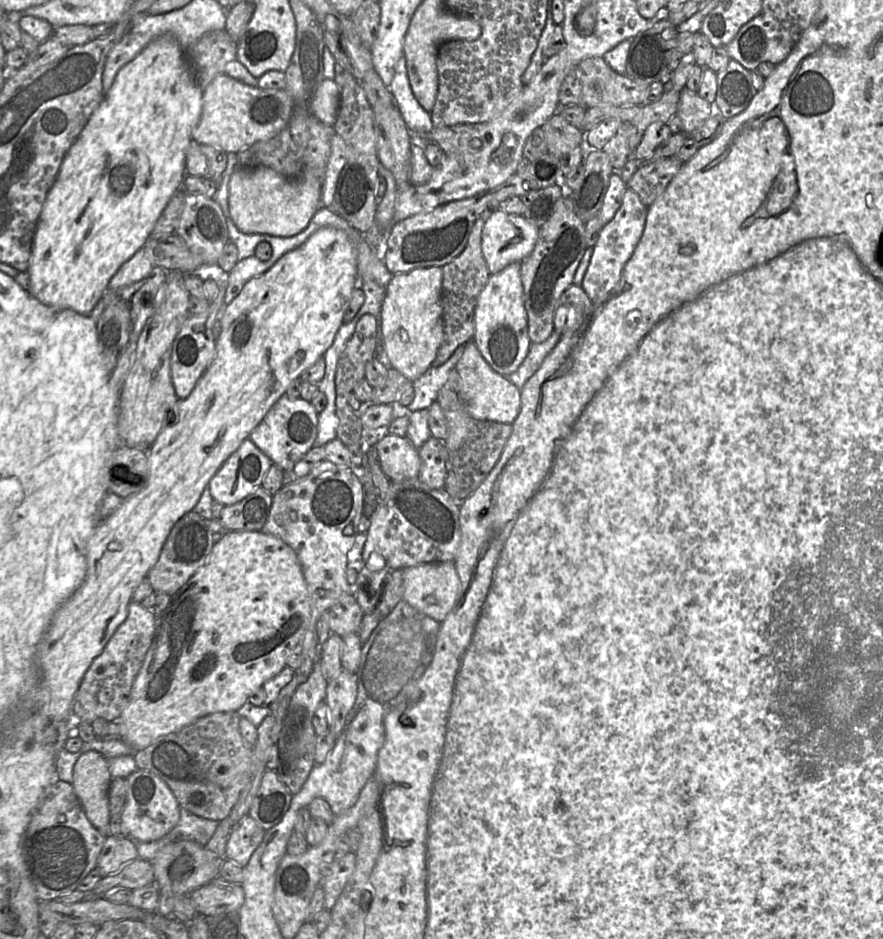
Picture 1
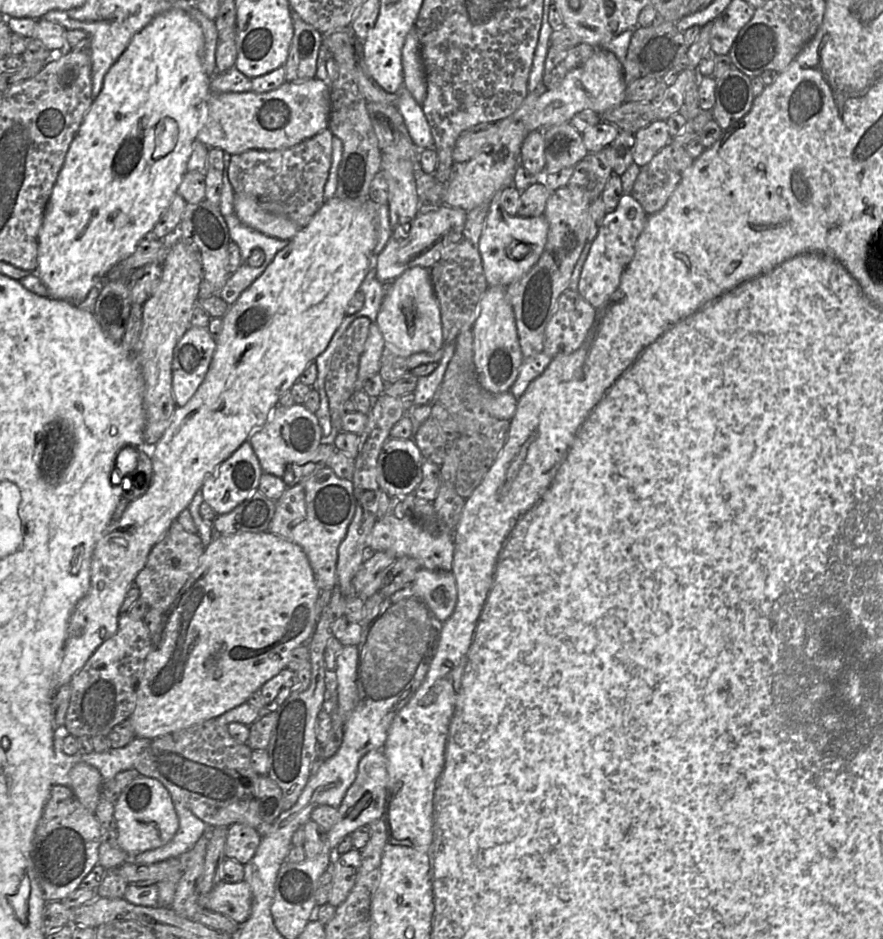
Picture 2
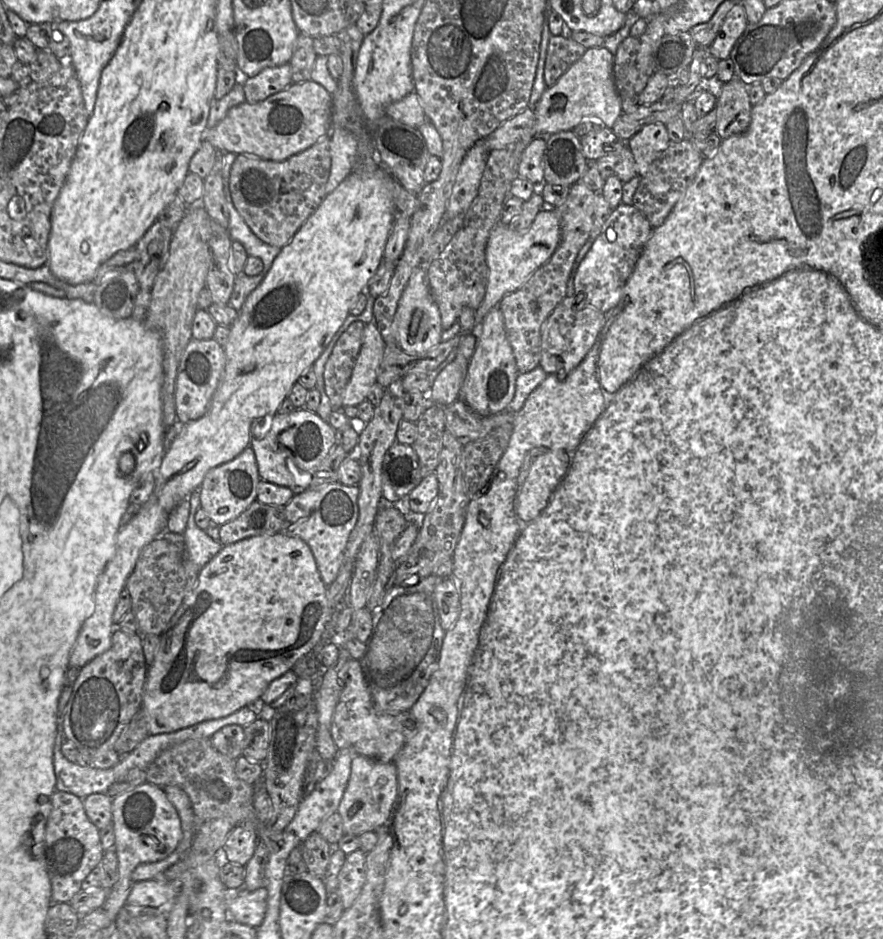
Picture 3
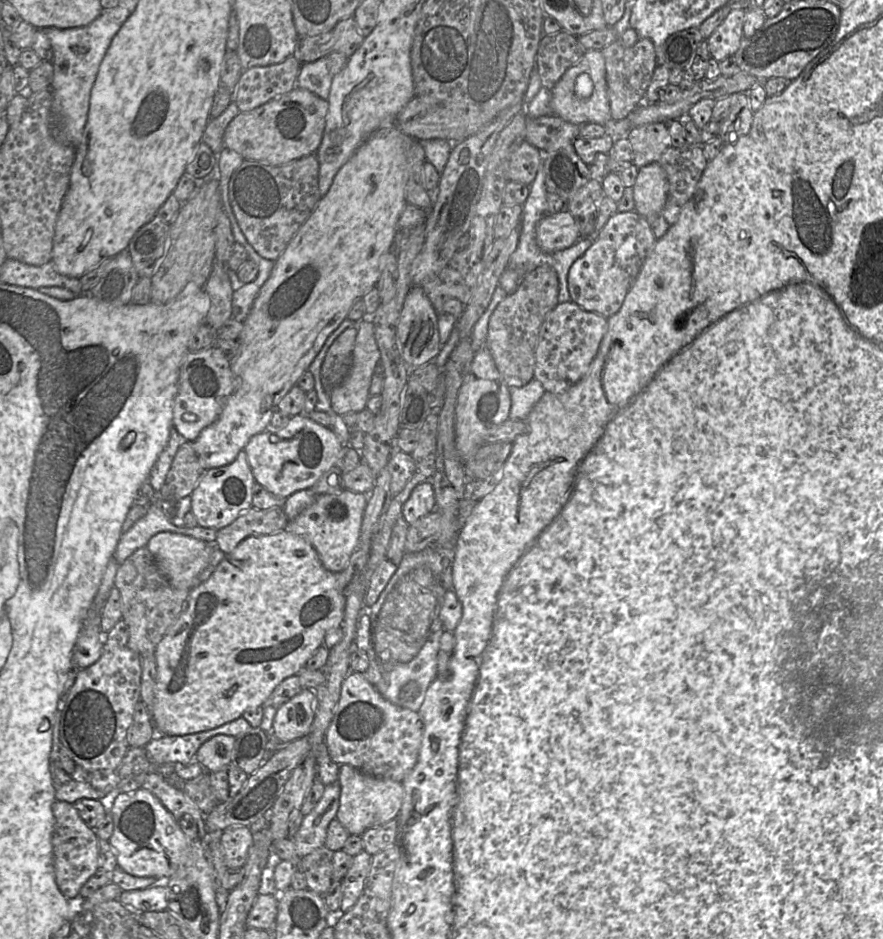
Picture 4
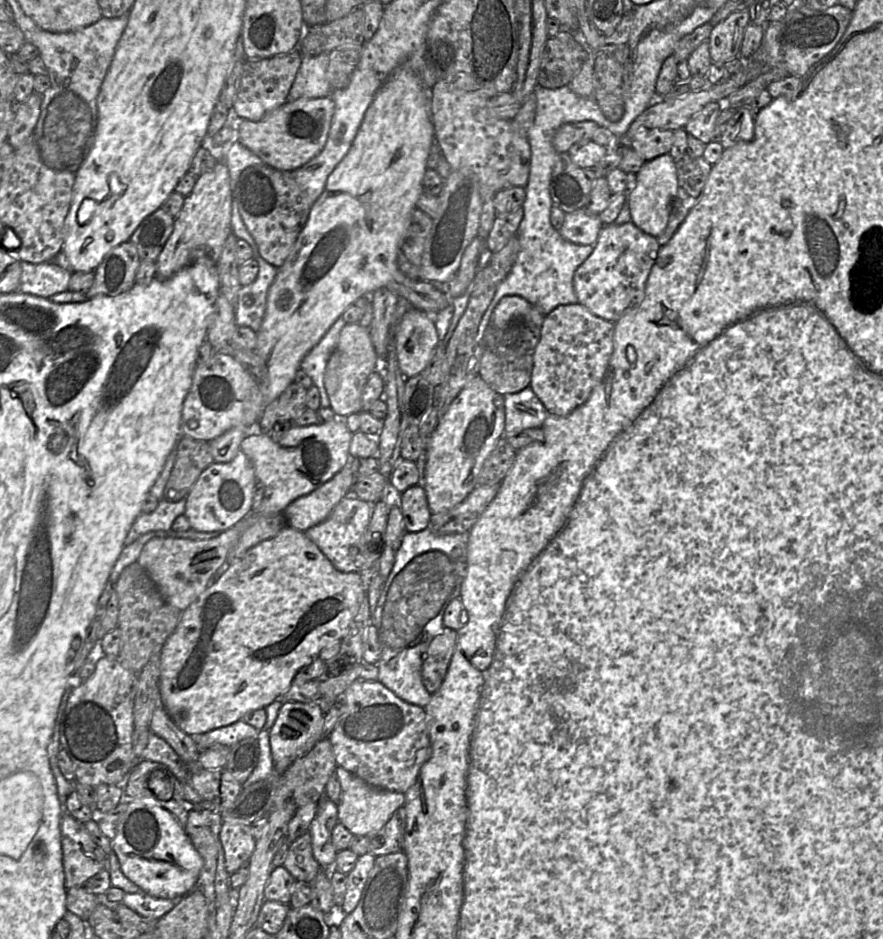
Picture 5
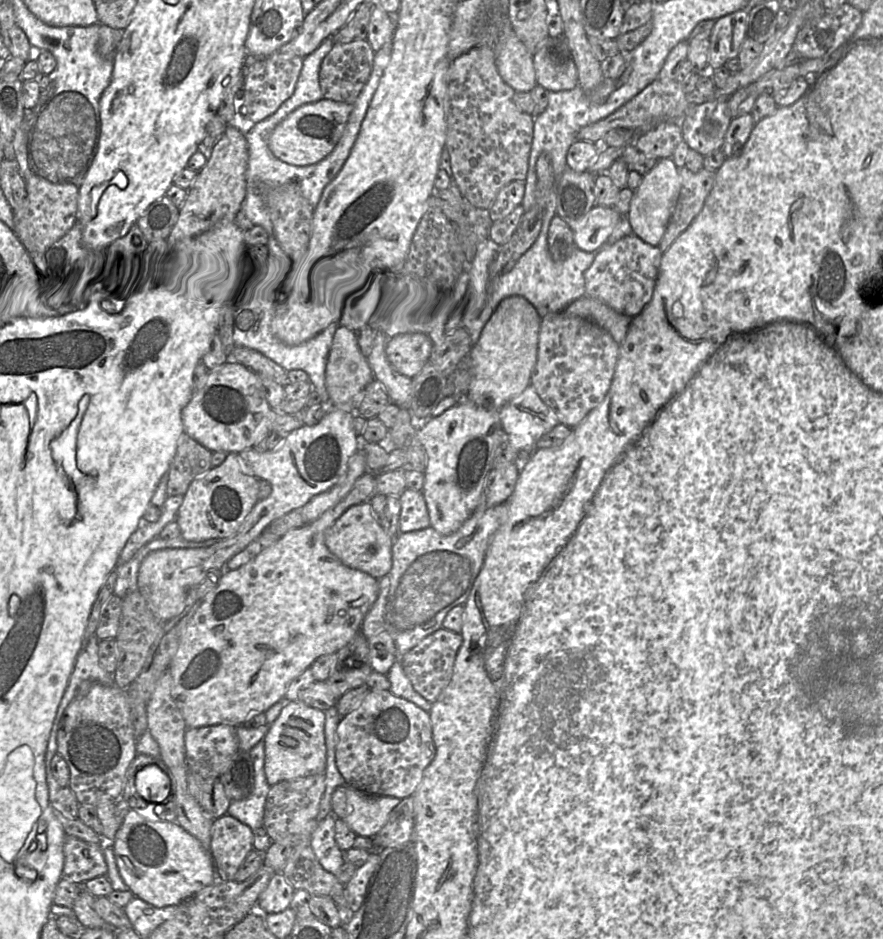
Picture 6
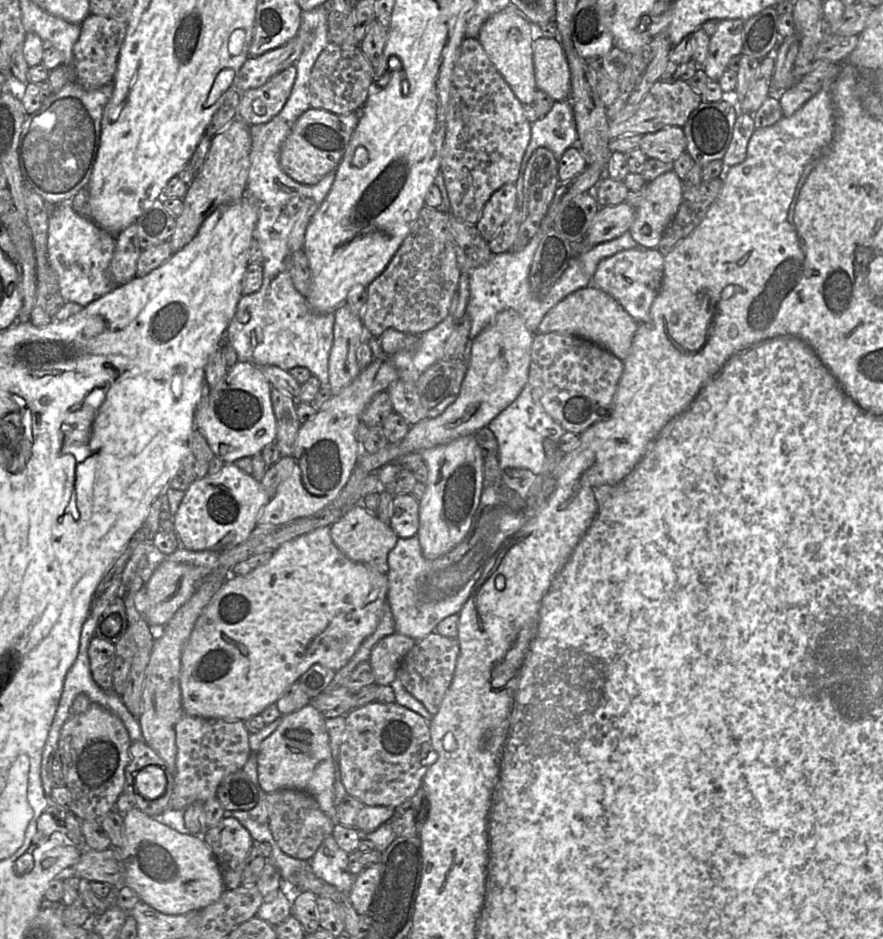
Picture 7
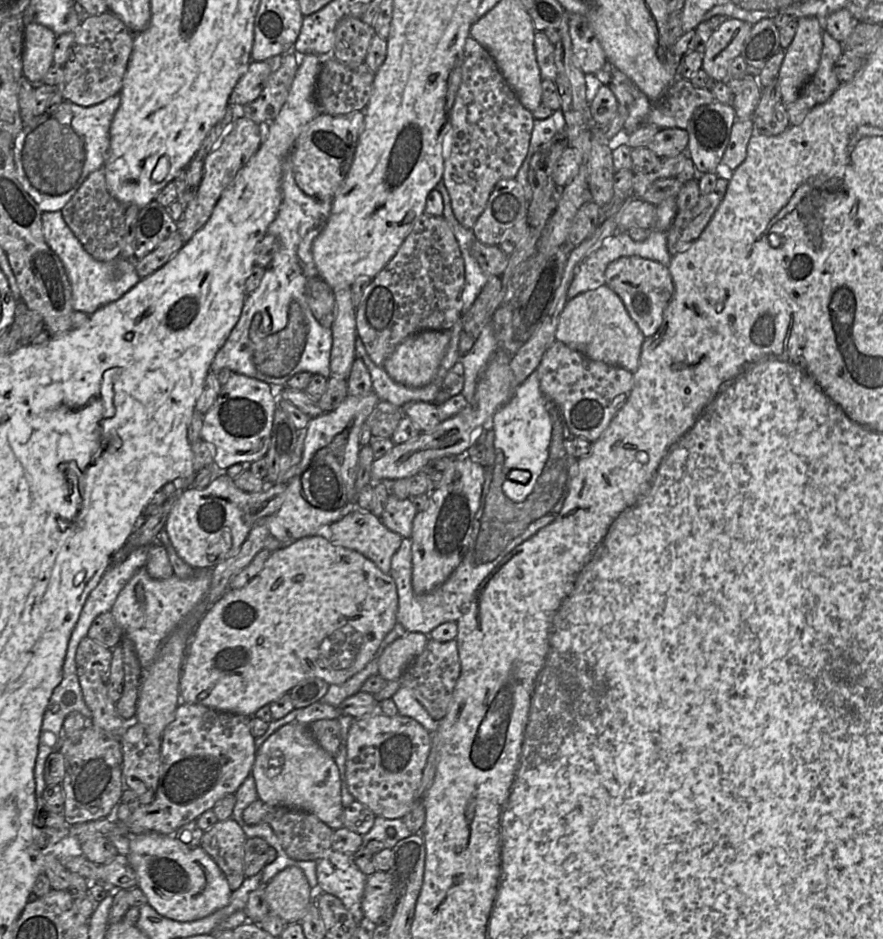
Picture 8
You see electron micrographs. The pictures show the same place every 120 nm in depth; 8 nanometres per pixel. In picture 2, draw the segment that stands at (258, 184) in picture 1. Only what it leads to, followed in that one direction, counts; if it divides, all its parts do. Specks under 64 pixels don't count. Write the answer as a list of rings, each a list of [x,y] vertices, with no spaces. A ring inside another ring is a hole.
[[[234,192],[234,210],[239,220],[265,235],[291,240],[299,227],[288,218],[266,211],[254,198]]]

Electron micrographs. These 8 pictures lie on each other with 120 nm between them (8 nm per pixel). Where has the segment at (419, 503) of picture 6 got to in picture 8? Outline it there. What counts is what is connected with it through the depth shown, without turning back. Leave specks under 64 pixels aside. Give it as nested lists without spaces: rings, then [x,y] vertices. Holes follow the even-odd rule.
[[[390,494],[381,521],[390,531],[402,538],[410,538],[417,513],[410,499],[399,499],[396,495]]]

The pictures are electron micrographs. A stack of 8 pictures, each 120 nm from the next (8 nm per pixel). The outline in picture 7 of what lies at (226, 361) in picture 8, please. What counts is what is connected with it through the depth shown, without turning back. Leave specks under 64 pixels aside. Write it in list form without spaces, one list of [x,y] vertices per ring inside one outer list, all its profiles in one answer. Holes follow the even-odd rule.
[[[325,5],[311,11],[301,12],[298,37],[303,40],[304,50],[295,63],[297,75],[290,96],[283,109],[269,122],[251,126],[252,145],[246,199],[254,205],[258,214],[253,238],[259,242],[264,257],[262,263],[263,280],[259,290],[241,296],[235,314],[225,332],[225,339],[234,348],[238,360],[250,362],[258,367],[273,365],[287,372],[294,367],[305,367],[310,371],[311,376],[319,380],[321,387],[330,387],[328,359],[333,343],[334,313],[319,313],[311,308],[306,298],[293,286],[289,273],[289,262],[294,252],[303,250],[307,226],[329,193],[336,177],[336,171],[326,174],[316,185],[300,184],[282,170],[280,151],[298,118],[310,108],[310,75],[317,58],[329,43],[328,13]]]

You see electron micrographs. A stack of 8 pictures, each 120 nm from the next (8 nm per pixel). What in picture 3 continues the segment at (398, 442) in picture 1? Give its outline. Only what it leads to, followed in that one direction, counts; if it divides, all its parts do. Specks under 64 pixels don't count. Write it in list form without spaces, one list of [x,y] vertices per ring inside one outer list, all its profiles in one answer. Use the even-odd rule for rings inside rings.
[[[394,442],[382,462],[382,502],[405,508],[406,498],[422,478],[413,446]]]

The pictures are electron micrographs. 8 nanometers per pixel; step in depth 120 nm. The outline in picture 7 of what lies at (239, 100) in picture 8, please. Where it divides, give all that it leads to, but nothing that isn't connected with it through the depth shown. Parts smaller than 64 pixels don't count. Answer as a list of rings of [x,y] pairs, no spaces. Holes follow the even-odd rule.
[[[298,35],[287,44],[260,56],[249,56],[239,71],[238,91],[263,86],[273,76],[295,64],[304,50]]]

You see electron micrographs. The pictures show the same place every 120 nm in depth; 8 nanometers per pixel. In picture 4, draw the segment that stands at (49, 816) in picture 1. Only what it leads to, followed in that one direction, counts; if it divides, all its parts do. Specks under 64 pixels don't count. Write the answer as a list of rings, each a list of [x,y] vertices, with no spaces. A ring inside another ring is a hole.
[[[55,800],[52,812],[52,851],[56,884],[66,898],[75,899],[79,896],[82,886],[99,869],[99,838],[94,829],[82,820],[73,804]]]

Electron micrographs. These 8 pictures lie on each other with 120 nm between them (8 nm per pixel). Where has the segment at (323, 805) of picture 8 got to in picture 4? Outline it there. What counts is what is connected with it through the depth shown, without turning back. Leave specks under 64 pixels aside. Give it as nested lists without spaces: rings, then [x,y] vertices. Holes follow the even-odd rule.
[[[303,688],[301,692],[281,705],[273,720],[272,734],[282,744],[307,736],[315,716],[315,691]]]

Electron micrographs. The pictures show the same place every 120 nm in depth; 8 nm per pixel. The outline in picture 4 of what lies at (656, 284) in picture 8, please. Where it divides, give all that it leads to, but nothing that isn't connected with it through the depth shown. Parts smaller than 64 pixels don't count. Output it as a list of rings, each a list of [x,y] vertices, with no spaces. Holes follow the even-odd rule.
[[[635,210],[617,211],[609,218],[586,252],[572,264],[568,274],[571,301],[584,310],[605,318],[614,315],[622,306],[656,242],[645,217]]]

